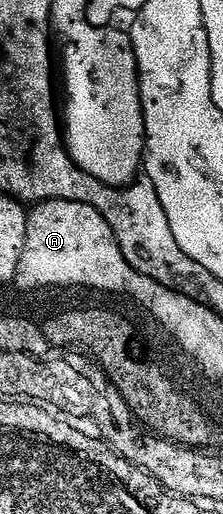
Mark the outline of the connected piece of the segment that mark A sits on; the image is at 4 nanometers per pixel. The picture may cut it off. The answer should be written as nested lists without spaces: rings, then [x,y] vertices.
[[[39,195],[37,201],[22,203],[20,215],[23,215],[23,232],[26,248],[21,251],[23,265],[19,273],[19,283],[23,287],[35,287],[45,283],[89,283],[105,289],[119,289],[123,293],[139,293],[137,299],[147,299],[145,303],[153,315],[153,325],[163,325],[163,317],[173,301],[173,297],[186,297],[179,287],[171,287],[171,283],[163,283],[163,279],[155,279],[155,275],[147,275],[147,271],[139,271],[131,259],[127,259],[127,251],[119,255],[119,247],[123,247],[123,239],[117,239],[117,233],[109,225],[109,217],[101,215],[95,207],[87,203],[65,201],[63,197],[47,197]]]

